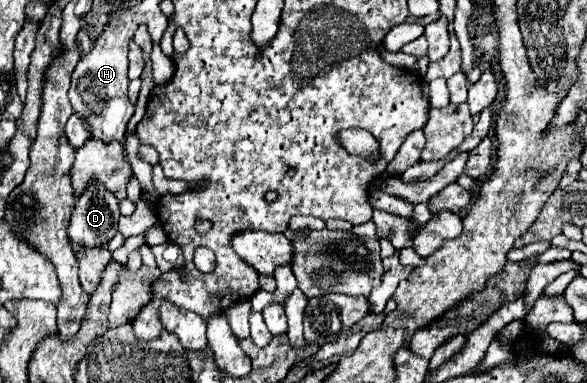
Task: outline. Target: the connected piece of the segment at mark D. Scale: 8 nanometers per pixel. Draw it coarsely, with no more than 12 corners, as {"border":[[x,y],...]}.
{"border":[[99,180],[77,196],[73,248],[117,234],[119,200]]}

